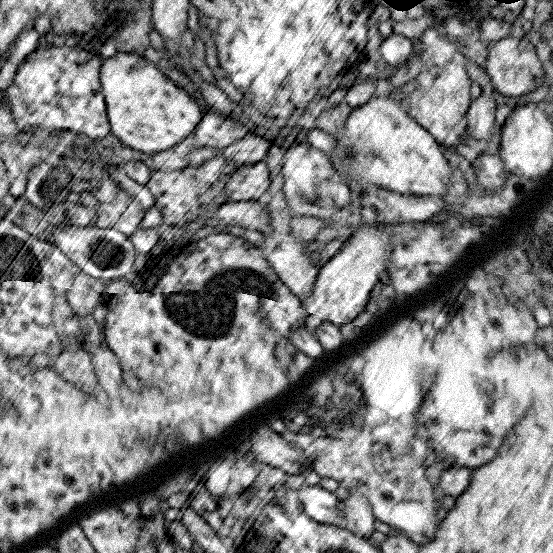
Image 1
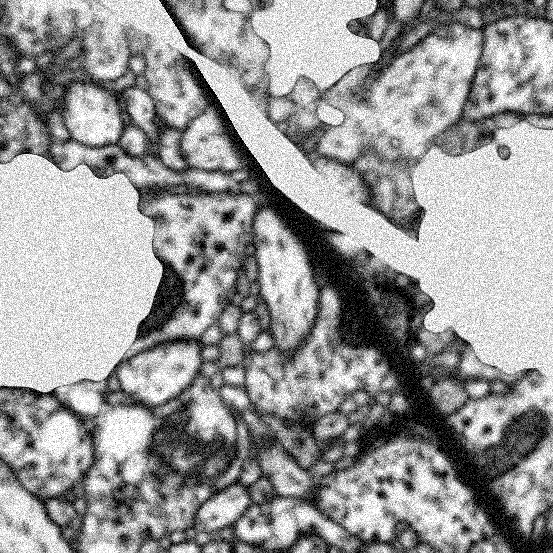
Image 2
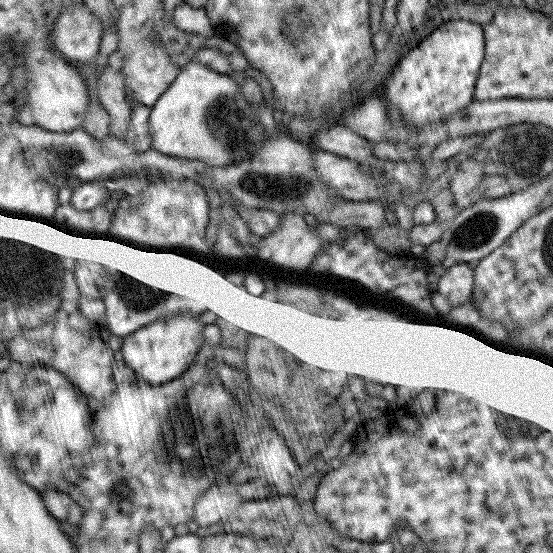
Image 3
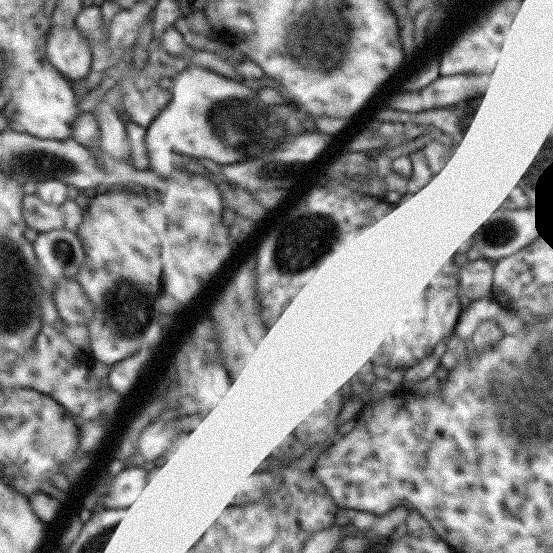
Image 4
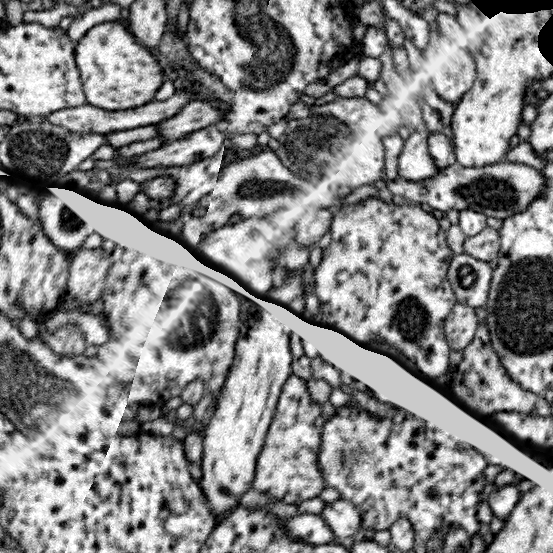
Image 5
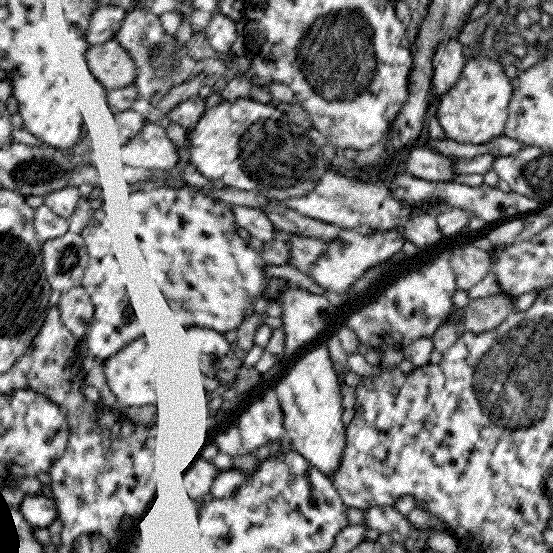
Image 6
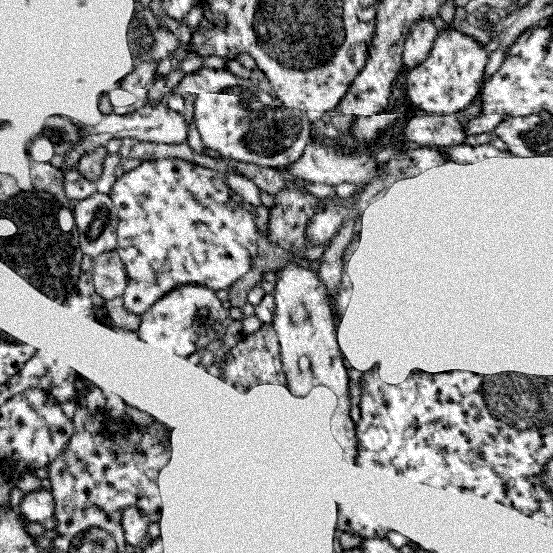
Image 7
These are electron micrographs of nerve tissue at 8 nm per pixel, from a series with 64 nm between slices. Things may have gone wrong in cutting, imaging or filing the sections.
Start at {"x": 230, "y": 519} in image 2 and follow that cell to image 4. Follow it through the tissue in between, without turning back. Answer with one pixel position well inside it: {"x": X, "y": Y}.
{"x": 155, "y": 440}

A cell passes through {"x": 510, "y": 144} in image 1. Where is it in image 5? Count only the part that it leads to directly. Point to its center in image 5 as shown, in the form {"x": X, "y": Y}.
{"x": 513, "y": 42}

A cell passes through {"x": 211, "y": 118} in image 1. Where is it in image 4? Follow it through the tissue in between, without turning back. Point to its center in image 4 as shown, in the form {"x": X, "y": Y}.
{"x": 442, "y": 92}

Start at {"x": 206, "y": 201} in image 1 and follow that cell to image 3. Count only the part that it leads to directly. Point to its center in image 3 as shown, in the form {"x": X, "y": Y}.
{"x": 400, "y": 180}

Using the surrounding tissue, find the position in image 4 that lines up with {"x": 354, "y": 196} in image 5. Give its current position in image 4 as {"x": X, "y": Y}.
{"x": 192, "y": 165}

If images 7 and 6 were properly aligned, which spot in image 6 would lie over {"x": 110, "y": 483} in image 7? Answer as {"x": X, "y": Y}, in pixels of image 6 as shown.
{"x": 104, "y": 485}

